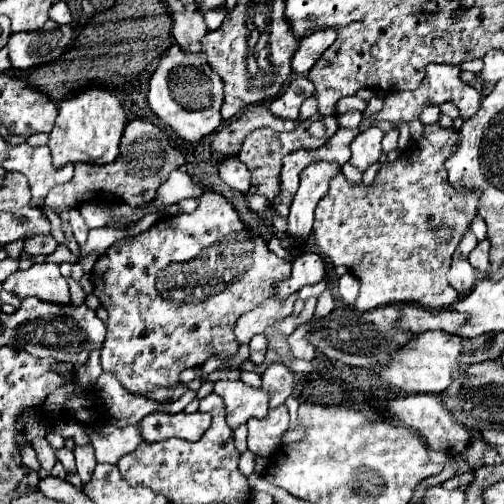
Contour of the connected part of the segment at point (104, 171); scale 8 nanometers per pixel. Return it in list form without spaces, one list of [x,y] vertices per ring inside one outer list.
[[[133,119],[121,139],[121,153],[109,165],[95,165],[95,163],[75,163],[75,175],[69,183],[57,185],[45,197],[47,205],[61,213],[67,207],[81,207],[83,203],[105,203],[117,201],[137,207],[141,203],[149,203],[155,199],[157,189],[161,183],[167,181],[169,173],[185,165],[185,157],[181,151],[171,143],[169,135],[163,129],[153,125],[151,121]]]

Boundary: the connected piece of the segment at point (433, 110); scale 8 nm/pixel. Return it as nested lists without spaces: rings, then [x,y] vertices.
[[[429,106],[423,110],[419,116],[419,120],[423,125],[432,125],[437,122],[440,115],[440,109],[438,106]]]

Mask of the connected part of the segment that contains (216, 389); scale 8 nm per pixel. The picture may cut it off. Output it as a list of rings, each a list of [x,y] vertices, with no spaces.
[[[217,381],[213,385],[213,393],[225,401],[227,425],[231,429],[237,429],[251,417],[261,419],[269,411],[269,395],[263,389],[247,387],[243,381]]]

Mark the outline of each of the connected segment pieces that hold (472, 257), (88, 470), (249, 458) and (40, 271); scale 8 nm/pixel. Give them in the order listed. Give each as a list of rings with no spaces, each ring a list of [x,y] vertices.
[[[483,239],[477,243],[477,247],[469,253],[469,263],[479,271],[485,273],[491,265],[489,265],[489,241]]]
[[[91,445],[75,447],[75,459],[77,459],[77,473],[79,473],[81,481],[87,483],[89,477],[93,475],[95,465],[97,465],[97,461],[95,461],[95,453],[93,453],[93,447],[91,447]]]
[[[247,450],[240,455],[238,467],[243,475],[246,477],[254,473],[256,456]]]
[[[57,263],[31,265],[27,271],[17,271],[5,279],[3,289],[19,299],[37,297],[41,301],[57,305],[69,303],[69,285],[59,273]]]

